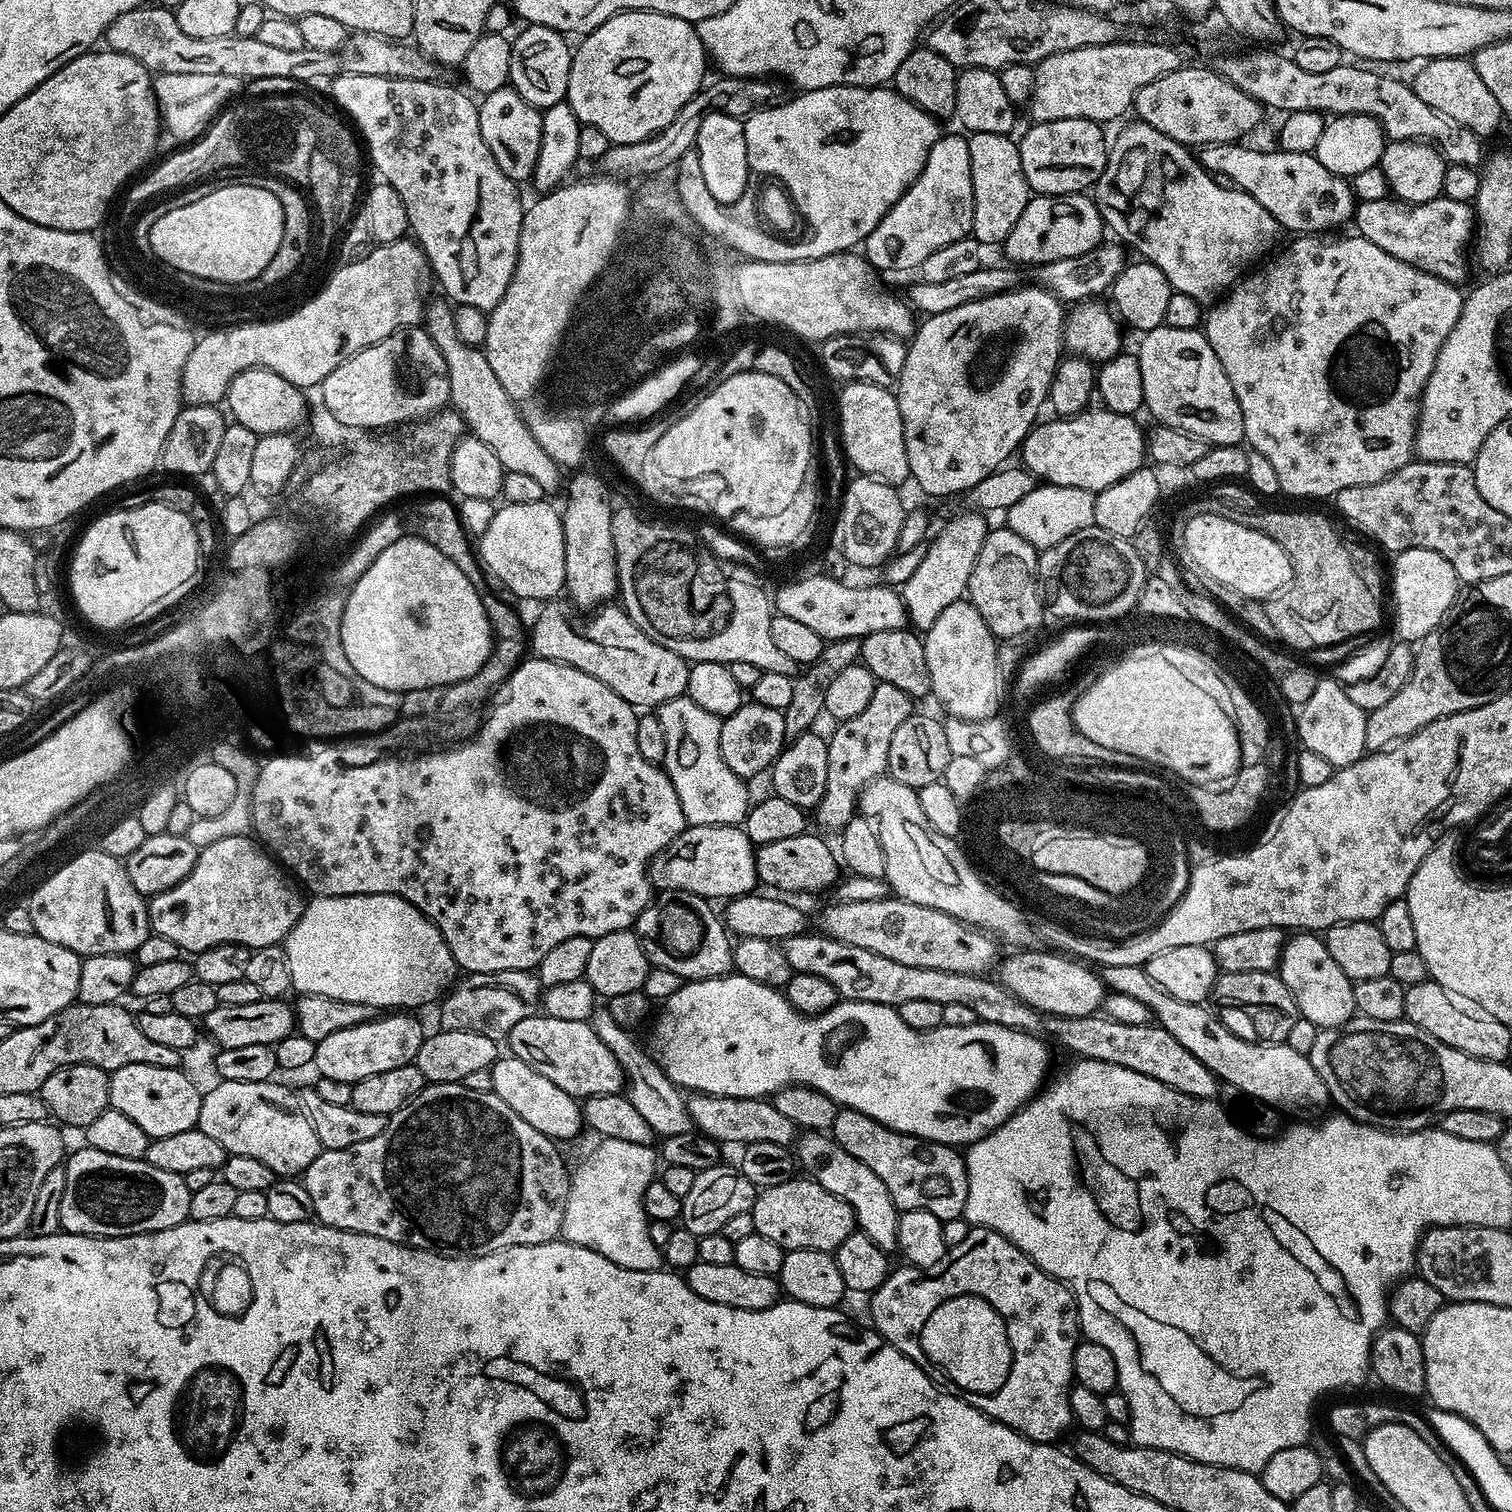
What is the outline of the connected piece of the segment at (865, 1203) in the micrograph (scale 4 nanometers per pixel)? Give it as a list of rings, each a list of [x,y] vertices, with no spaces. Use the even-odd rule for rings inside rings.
[[[805,1131],[794,1145],[794,1156],[801,1169],[805,1168],[807,1175],[820,1184],[830,1194],[845,1200],[856,1219],[856,1228],[864,1232],[879,1248],[891,1253],[896,1248],[896,1231],[900,1212],[890,1198],[890,1190],[886,1190],[886,1182],[870,1170],[854,1154],[842,1150],[842,1146],[823,1132]]]

